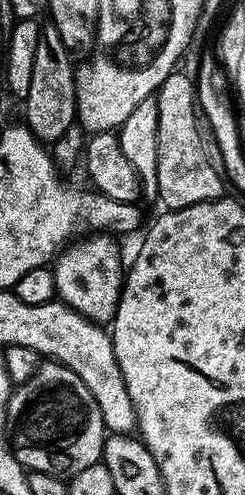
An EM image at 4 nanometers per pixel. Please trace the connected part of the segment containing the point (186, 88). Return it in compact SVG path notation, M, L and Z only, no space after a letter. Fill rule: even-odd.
M171 67L162 74L157 82L159 106L157 112L156 130L156 163L152 170L154 185L158 188L158 193L163 197L166 205L176 205L188 203L190 199L200 199L204 195L212 195L219 192L220 170L212 156L211 150L202 142L202 133L198 130L198 121L194 118L196 113L196 94L192 84L192 77L189 72Z

